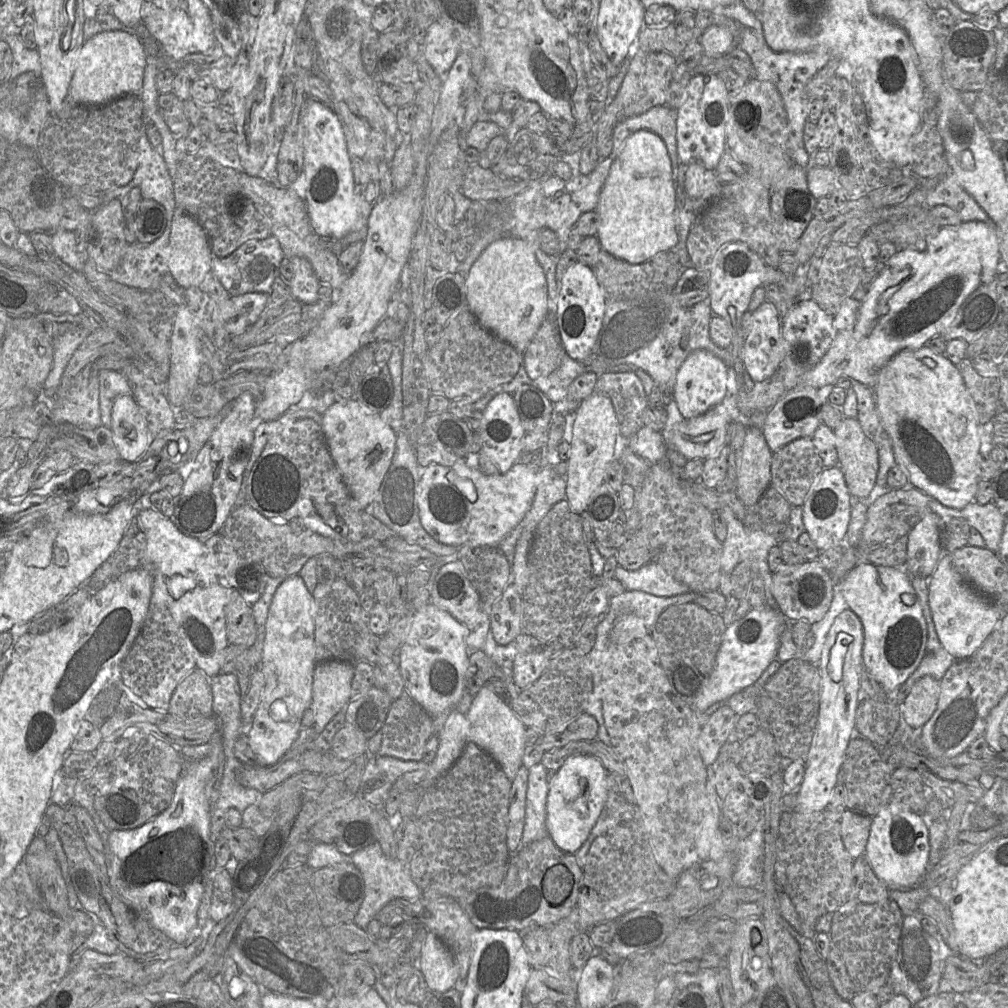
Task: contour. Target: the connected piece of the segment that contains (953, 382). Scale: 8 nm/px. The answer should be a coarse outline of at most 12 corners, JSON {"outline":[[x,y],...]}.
{"outline":[[927,345],[873,390],[896,463],[950,508],[973,502],[985,429]]}

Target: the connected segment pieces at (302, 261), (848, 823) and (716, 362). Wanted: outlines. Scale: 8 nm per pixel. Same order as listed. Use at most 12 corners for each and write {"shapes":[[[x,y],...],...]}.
{"shapes":[[[288,257],[292,297],[318,301],[321,282],[305,258]],[[846,809],[841,836],[857,860],[865,854],[873,817]],[[705,350],[689,354],[671,398],[684,419],[725,398],[727,365]]]}

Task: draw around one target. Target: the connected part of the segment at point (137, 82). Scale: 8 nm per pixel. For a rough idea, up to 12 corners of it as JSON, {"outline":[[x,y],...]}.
{"outline":[[132,33],[86,40],[68,101],[100,106],[143,86]]}

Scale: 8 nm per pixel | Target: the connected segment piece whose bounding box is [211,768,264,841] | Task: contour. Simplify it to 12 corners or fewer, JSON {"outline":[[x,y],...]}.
{"outline":[[224,768],[211,810],[211,838],[220,839],[225,814],[258,805],[264,792],[241,785],[236,770]]}

